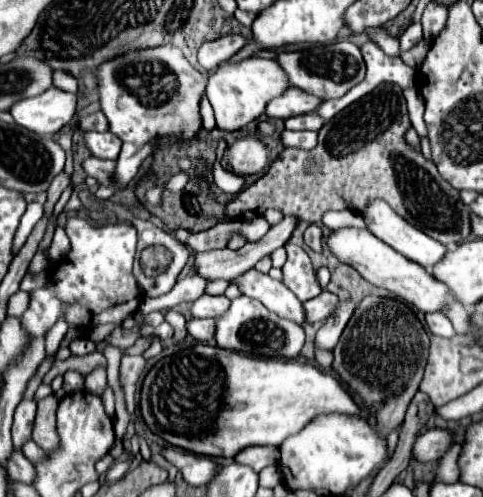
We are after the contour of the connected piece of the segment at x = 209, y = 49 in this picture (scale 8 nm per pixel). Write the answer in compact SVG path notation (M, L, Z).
M228 34L214 42L204 42L198 50L198 62L204 70L214 70L222 62L226 62L234 54L238 54L244 44L246 44L246 38L242 38L238 34Z

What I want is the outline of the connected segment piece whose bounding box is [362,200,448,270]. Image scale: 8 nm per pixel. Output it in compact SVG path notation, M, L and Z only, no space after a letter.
M374 200L374 202L362 212L362 218L364 218L368 230L370 230L376 238L380 238L382 242L386 242L388 246L392 246L396 252L400 252L400 254L406 256L408 260L412 260L412 262L416 262L416 264L428 268L428 270L430 270L434 264L438 264L438 262L446 256L446 252L448 252L446 246L438 244L434 238L426 236L422 230L418 230L418 228L414 228L412 224L408 224L402 216L398 216L398 214L396 214L386 202L382 202L382 200Z

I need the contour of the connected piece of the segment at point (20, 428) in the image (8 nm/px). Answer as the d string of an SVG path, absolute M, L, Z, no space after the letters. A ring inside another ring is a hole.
M22 400L16 408L14 414L14 424L12 424L12 442L16 448L20 448L32 434L32 424L36 416L36 400Z

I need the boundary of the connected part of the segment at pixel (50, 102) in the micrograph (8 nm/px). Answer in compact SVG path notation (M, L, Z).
M50 88L40 96L18 100L10 114L14 122L30 132L50 136L56 134L76 112L76 94Z

